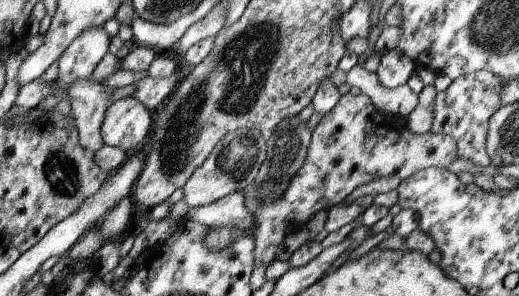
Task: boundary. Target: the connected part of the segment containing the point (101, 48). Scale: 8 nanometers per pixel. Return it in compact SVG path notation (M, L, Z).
M103 26L86 29L59 61L59 85L69 87L79 80L89 80L93 70L109 52L110 38Z

